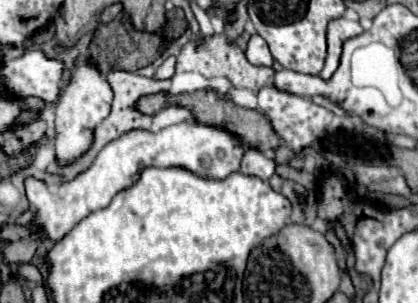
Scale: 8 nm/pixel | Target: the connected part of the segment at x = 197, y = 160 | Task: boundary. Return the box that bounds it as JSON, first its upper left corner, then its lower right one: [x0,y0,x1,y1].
[26,119,244,241]

